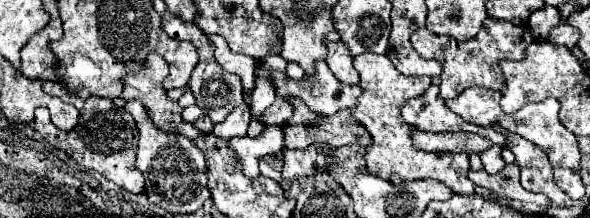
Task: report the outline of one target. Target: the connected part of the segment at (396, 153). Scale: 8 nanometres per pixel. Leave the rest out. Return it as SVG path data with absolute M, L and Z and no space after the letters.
M362 53L354 59L354 69L360 73L360 87L364 89L352 117L360 121L372 135L372 145L366 149L366 167L372 175L392 183L414 179L436 179L444 183L456 195L476 193L476 185L468 179L468 155L466 153L424 153L416 151L410 141L410 125L400 117L400 105L424 93L430 85L430 77L406 77L402 75L386 55Z

